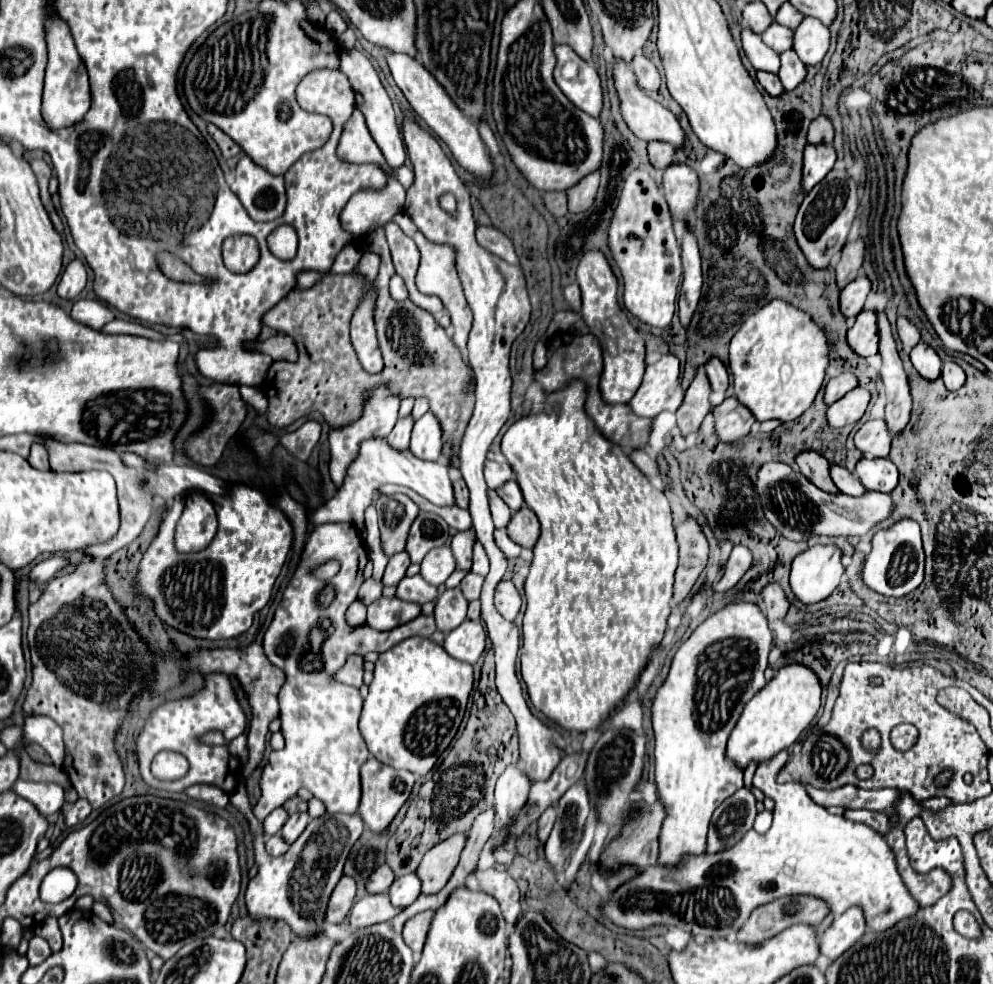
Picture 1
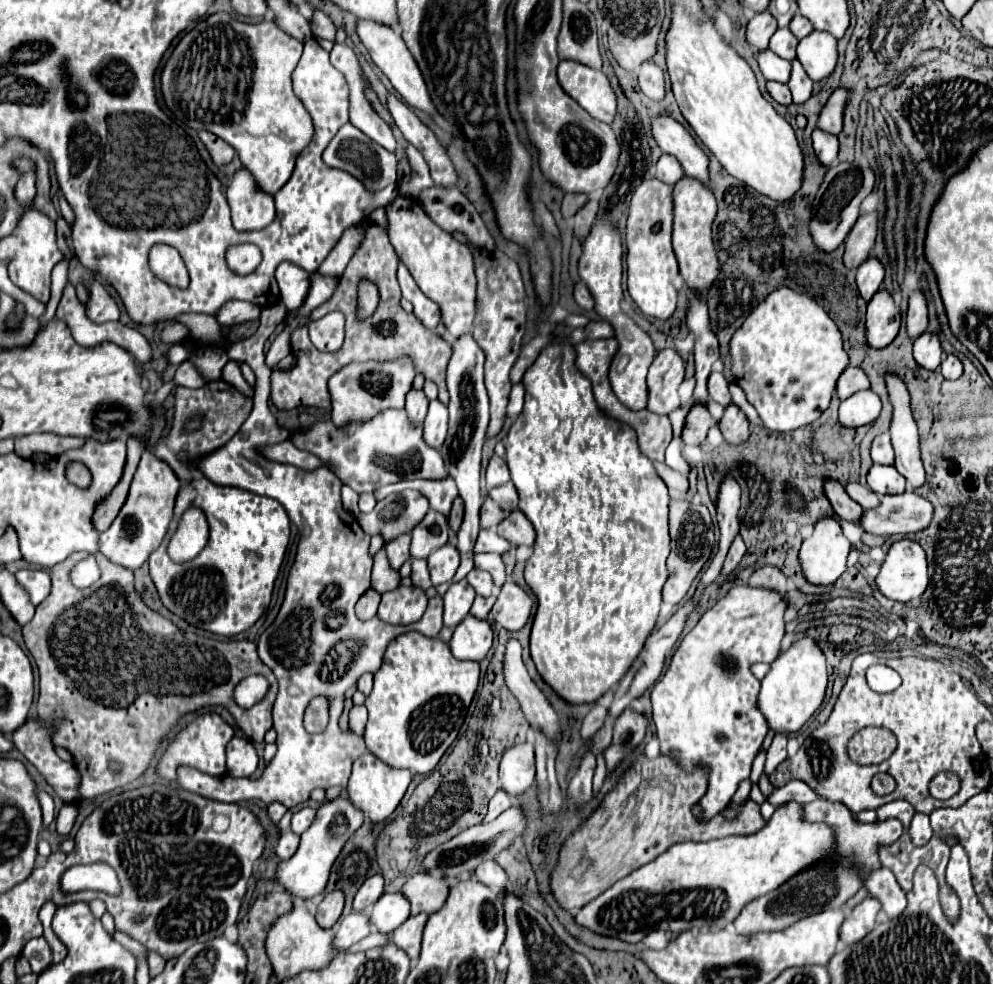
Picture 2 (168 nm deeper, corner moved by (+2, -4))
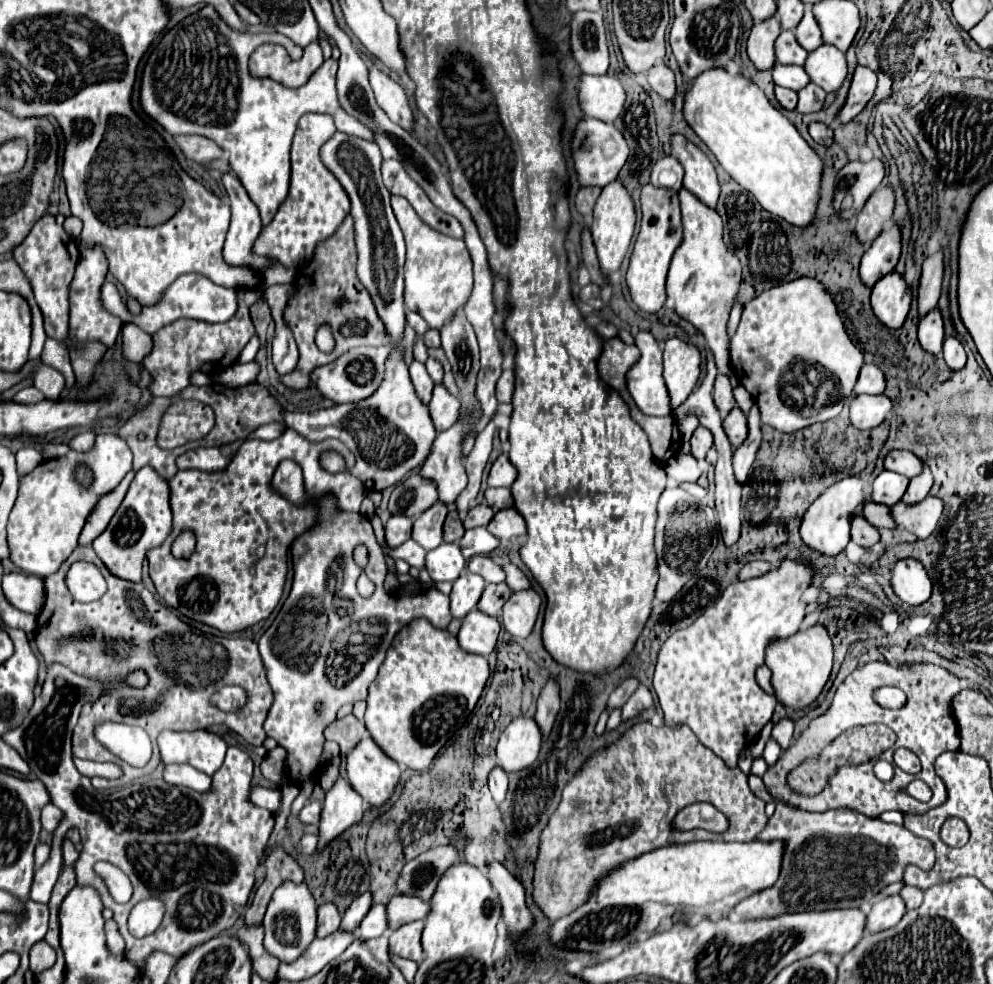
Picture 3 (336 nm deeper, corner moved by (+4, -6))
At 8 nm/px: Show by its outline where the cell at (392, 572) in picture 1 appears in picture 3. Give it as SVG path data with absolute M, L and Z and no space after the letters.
M394 514L386 522L386 542L390 548L396 548L398 544L404 544L412 534L412 522L414 518L404 514Z

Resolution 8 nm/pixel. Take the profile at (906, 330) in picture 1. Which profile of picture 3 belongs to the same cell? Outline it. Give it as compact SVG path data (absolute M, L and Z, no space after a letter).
M938 250L932 256L928 256L922 266L922 278L920 278L920 290L918 290L920 316L936 308L940 290L942 290L942 278L944 278L944 252Z

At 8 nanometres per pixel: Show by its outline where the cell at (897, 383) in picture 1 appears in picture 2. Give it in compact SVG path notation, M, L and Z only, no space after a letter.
M886 374L886 388L892 404L892 420L890 420L890 436L894 446L894 466L896 470L906 478L908 490L918 488L924 484L926 474L920 460L920 448L918 448L918 430L916 422L912 418L910 408L910 394L902 378L896 374Z

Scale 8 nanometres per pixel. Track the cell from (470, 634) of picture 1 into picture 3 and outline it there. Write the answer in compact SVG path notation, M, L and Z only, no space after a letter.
M474 608L464 620L458 632L458 642L466 652L488 656L500 634L500 622L494 616L486 616L482 610Z

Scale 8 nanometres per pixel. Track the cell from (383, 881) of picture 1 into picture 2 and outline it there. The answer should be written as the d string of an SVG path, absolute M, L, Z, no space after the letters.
M374 874L374 876L366 878L364 886L360 886L360 890L354 896L354 910L356 912L370 910L370 906L382 896L382 892L384 892L384 878L382 878L382 874Z

